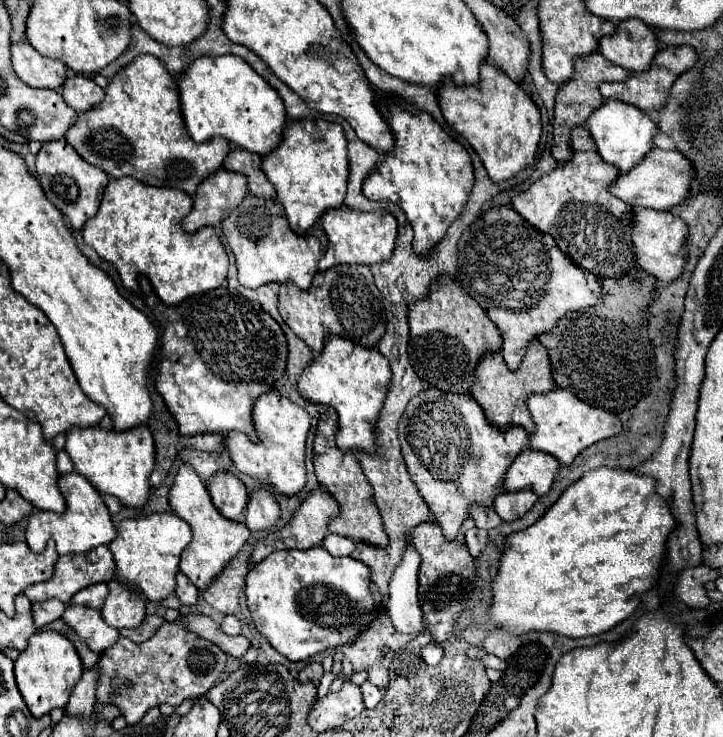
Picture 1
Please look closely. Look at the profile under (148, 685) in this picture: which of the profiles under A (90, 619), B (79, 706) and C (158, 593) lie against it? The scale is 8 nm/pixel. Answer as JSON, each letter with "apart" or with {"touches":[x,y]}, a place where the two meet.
{"A":{"touches":[110,646]},"B":{"touches":[96,683]},"C":"apart"}

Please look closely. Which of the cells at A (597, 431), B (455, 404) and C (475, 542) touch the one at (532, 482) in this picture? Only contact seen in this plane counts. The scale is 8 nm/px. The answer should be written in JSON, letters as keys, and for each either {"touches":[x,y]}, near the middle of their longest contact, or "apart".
{"A":{"touches":[546,452]},"B":{"touches":[510,466]},"C":"apart"}

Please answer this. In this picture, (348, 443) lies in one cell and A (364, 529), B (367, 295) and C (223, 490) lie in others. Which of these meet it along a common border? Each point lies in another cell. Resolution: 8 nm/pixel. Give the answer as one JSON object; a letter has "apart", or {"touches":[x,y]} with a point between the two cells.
{"A":{"touches":[337,430]},"B":{"touches":[344,338]},"C":"apart"}

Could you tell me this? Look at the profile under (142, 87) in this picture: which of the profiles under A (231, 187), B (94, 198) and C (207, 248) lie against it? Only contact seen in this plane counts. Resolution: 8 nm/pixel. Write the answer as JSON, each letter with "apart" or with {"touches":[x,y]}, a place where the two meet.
{"A":{"touches":[204,180]},"B":{"touches":[86,160]},"C":{"touches":[152,185]}}

